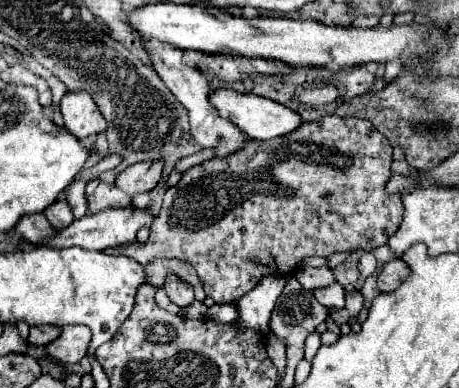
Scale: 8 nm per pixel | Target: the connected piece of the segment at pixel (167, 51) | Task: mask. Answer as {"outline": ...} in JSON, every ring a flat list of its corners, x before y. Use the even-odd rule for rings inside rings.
{"outline":[[142,40,142,42,150,50,154,70,158,72,158,76,162,78,162,82,168,86,168,90,174,94,174,98,188,110,192,140,200,148,214,150,216,158,226,158,226,156,230,156,234,152,240,152,244,148,244,144,248,142,248,136,234,122,224,120,218,114,218,110,212,108,210,86,208,86,206,76,196,66,188,66,188,64,182,62,182,50,170,48,170,44,160,44,158,40]]}

